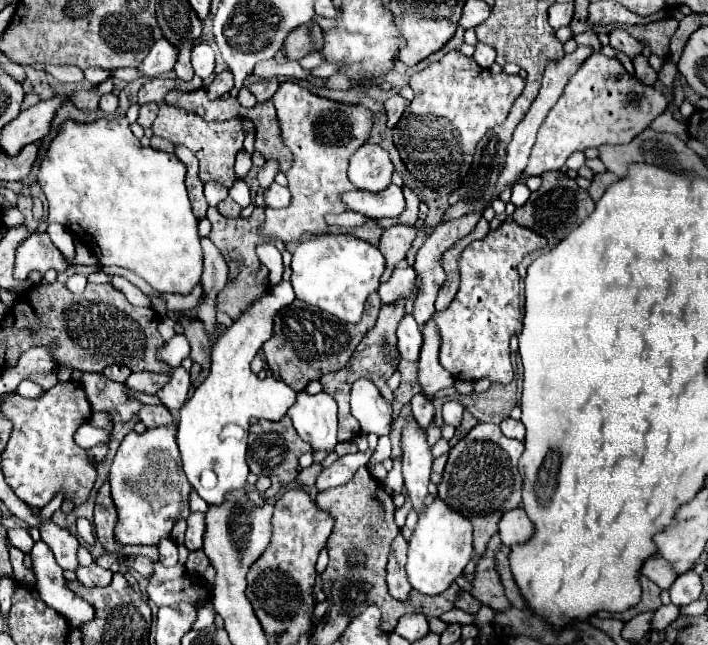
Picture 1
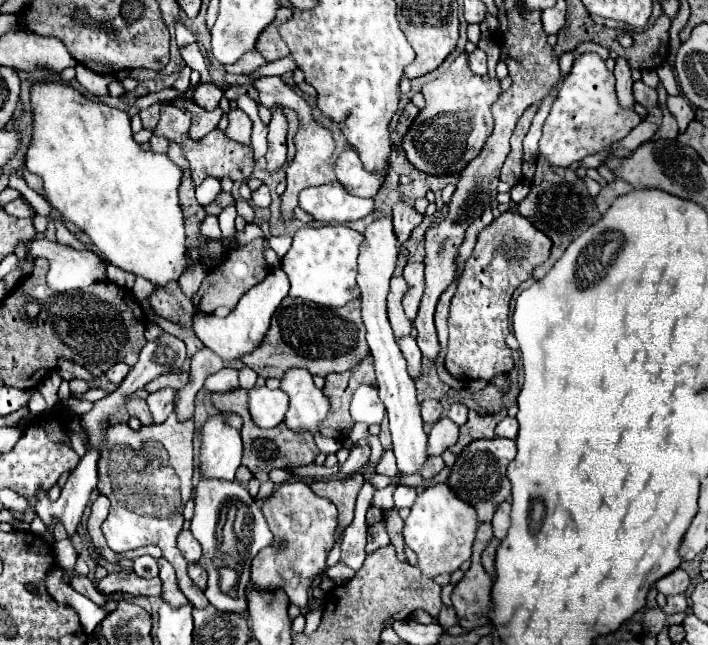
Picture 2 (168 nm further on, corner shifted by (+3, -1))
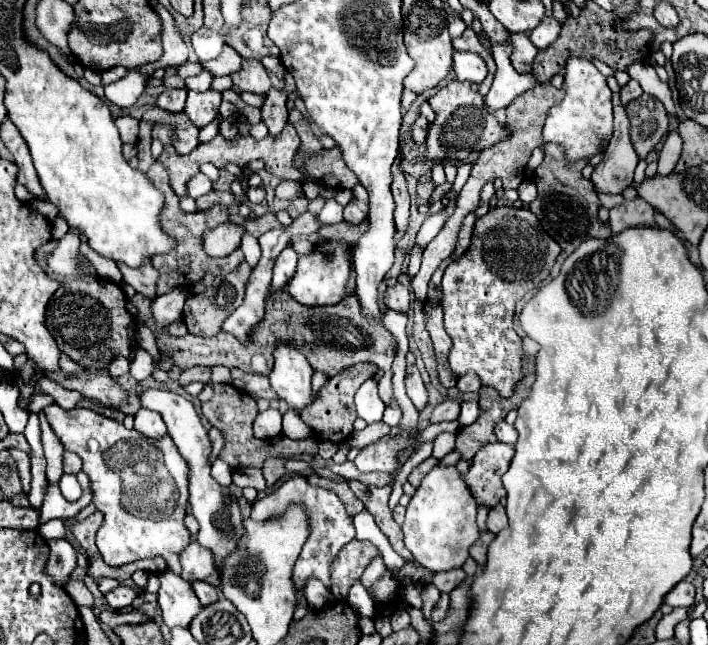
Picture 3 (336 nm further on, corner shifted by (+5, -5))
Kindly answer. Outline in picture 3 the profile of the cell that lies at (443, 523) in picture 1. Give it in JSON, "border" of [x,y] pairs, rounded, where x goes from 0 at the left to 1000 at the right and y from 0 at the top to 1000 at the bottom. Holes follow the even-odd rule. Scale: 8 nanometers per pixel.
{"border":[[[616,722],[613,732],[599,738],[593,757],[573,788],[568,825],[571,843],[582,856],[585,868],[590,868],[607,887],[633,887],[658,871],[661,850],[678,831],[672,816],[672,775],[641,722]]]}

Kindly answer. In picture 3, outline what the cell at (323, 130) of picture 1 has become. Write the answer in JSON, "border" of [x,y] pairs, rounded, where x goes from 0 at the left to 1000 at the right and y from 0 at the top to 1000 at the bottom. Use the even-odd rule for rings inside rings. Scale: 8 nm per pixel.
{"border":[[[345,93],[342,109],[328,115],[331,133],[356,146],[376,146],[384,136],[384,124],[364,93]]]}

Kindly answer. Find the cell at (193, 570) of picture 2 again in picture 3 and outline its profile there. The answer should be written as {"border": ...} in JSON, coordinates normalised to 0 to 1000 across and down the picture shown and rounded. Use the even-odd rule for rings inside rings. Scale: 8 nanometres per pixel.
{"border":[[[277,899],[277,902],[271,905],[271,912],[274,912],[274,918],[277,918],[277,924],[280,924],[280,930],[282,930],[285,940],[294,940],[294,936],[299,936],[299,933],[308,930],[308,918],[305,918],[305,912],[297,909],[294,902]]]}

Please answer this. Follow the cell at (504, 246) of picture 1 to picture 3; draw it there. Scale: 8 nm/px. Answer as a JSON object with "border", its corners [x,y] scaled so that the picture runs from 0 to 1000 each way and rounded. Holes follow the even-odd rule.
{"border":[[[709,319],[695,322],[686,335],[675,338],[669,347],[667,378],[658,394],[627,419],[624,431],[624,478],[627,478],[627,509],[638,524],[638,543],[633,549],[636,574],[650,586],[669,577],[681,595],[698,598],[709,614],[720,614],[729,592],[737,586],[737,533],[734,521],[723,512],[723,490],[729,468],[749,450],[754,450],[766,434],[774,431],[777,416],[791,394],[791,381],[771,366],[760,338],[737,319]]]}

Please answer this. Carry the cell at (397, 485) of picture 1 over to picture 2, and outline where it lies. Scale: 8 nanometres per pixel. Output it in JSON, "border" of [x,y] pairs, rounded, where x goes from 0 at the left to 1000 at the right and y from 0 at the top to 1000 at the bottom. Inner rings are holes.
{"border":[[[562,752],[555,764],[556,784],[559,788],[579,788],[589,769],[585,755]]]}

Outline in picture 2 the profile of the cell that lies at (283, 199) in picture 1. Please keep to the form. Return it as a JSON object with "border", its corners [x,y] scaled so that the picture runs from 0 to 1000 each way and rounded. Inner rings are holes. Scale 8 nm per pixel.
{"border":[[[370,285],[364,295],[356,298],[356,313],[367,322],[379,322],[381,319],[381,295],[376,285]]]}

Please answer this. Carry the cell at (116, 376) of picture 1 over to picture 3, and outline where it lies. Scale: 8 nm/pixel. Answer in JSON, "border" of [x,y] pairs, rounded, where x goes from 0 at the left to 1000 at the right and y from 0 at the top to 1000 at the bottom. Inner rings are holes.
{"border":[[[164,552],[153,571],[155,583],[175,583],[175,580],[181,580],[181,574],[184,574],[184,558],[178,558],[175,552]]]}

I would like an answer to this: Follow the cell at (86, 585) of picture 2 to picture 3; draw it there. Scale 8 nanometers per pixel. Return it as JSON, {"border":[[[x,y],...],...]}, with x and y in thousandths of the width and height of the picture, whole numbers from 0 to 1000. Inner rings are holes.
{"border":[[[144,946],[141,949],[141,964],[153,967],[155,974],[167,971],[167,967],[198,967],[198,964],[206,964],[209,958],[198,949],[161,949],[161,946]]]}

